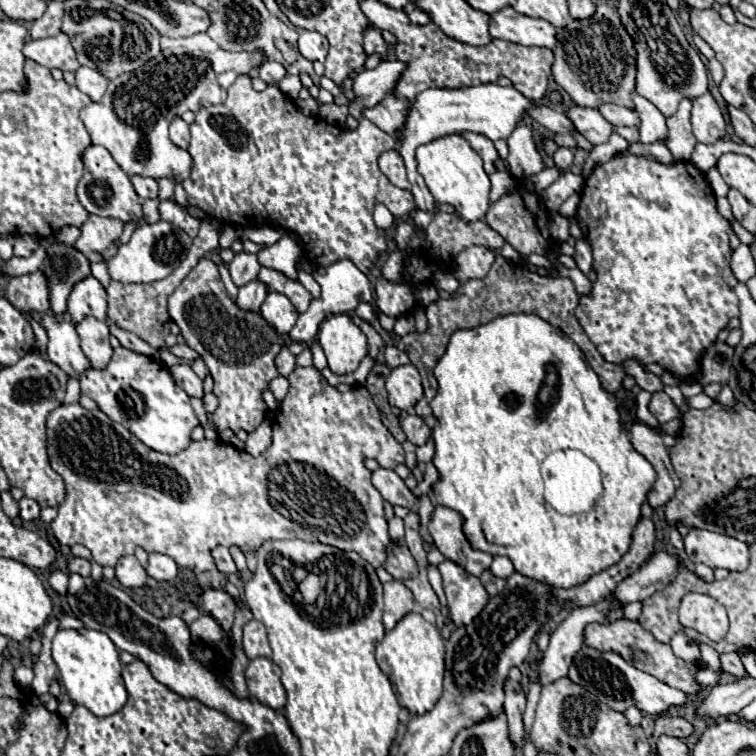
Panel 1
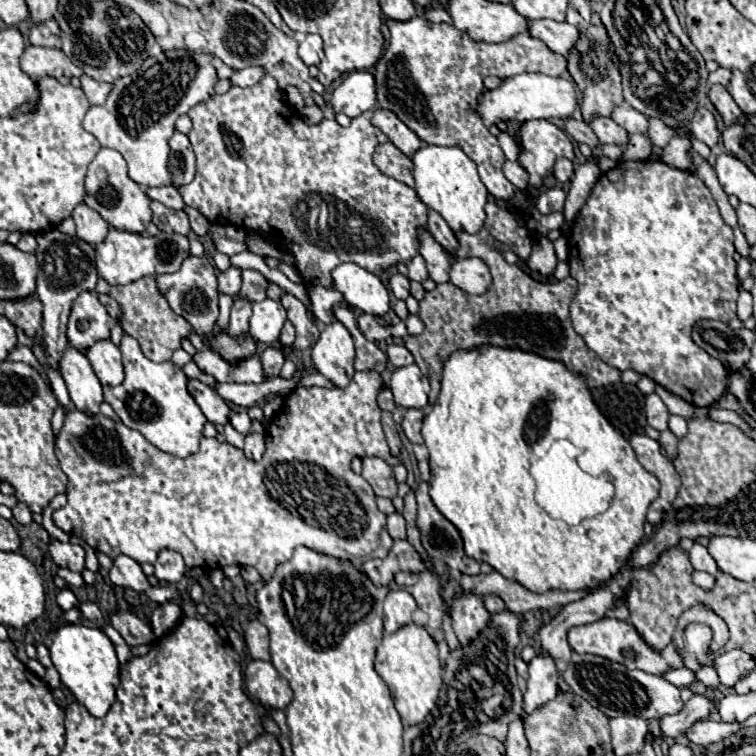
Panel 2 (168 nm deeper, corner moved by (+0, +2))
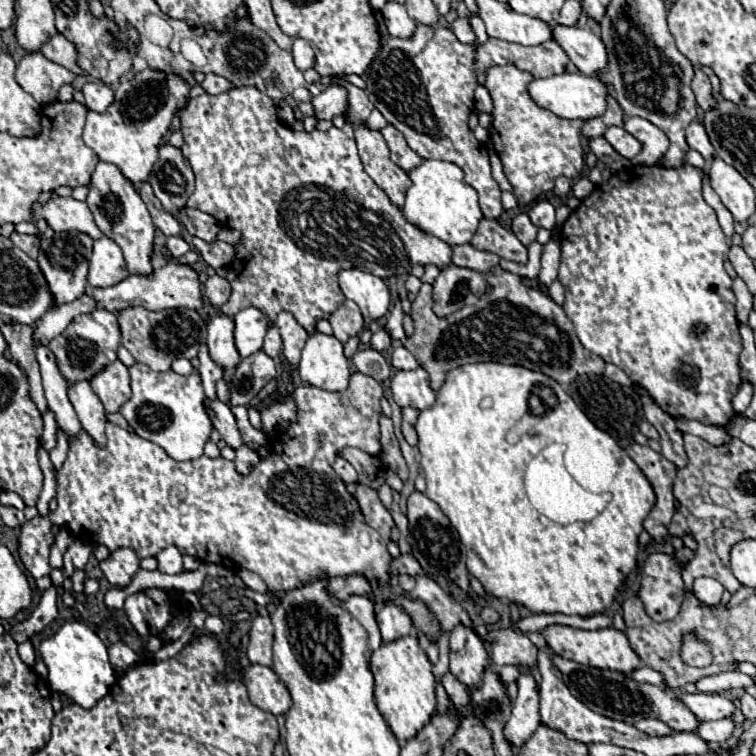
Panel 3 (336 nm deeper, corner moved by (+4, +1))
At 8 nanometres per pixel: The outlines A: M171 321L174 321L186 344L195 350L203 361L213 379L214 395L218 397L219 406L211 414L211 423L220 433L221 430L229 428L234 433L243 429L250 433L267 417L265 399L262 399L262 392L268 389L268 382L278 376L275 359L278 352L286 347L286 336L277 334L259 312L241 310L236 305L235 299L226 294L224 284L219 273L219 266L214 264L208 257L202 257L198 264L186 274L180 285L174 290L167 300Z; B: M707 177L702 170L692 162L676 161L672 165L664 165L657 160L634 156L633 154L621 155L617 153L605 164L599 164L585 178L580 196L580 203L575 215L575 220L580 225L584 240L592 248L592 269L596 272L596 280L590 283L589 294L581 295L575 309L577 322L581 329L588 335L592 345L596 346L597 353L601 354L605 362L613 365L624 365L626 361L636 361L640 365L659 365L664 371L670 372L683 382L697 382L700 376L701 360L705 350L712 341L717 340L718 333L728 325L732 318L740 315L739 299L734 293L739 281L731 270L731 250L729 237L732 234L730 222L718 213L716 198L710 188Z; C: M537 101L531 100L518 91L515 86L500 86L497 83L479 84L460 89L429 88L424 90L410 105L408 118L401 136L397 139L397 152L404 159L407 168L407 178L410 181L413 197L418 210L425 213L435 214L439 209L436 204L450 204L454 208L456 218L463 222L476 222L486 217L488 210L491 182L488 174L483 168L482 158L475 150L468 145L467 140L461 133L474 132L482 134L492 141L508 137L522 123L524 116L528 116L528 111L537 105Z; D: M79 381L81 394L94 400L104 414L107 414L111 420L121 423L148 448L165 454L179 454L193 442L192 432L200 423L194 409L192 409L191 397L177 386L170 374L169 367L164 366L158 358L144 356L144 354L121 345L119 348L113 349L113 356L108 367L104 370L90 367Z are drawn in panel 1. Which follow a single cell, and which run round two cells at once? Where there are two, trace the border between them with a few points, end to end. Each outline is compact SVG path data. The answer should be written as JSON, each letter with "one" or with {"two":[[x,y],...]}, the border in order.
{"A":"one","B":"one","C":{"two":[[460,134],[455,132],[437,137],[422,143],[414,152],[416,170],[436,203]]},"D":"one"}

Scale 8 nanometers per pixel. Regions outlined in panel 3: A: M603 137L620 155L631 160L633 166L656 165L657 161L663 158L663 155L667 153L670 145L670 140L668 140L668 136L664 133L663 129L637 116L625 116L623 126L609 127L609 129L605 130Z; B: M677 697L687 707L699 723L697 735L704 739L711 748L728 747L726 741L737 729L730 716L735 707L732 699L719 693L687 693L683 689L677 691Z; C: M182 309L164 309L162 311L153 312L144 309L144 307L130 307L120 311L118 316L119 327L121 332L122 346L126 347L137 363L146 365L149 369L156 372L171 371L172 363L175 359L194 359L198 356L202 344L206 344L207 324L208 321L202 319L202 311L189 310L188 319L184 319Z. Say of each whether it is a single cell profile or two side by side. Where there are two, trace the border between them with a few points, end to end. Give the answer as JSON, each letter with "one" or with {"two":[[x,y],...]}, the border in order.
{"A":{"two":[[622,126],[642,145],[640,151],[630,159]]},"B":{"two":[[729,718],[724,717],[715,720],[703,720],[701,722]]},"C":"one"}

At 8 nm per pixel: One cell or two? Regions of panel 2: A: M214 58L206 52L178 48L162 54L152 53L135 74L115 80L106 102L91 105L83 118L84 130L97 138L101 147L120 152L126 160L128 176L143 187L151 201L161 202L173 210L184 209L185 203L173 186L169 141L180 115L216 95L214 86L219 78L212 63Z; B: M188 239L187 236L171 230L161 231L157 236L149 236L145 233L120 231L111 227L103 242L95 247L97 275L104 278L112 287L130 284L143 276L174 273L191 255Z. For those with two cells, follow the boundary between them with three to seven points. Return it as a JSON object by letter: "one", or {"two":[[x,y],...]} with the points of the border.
{"A":{"two":[[172,185],[157,186],[143,187]]},"B":"one"}

